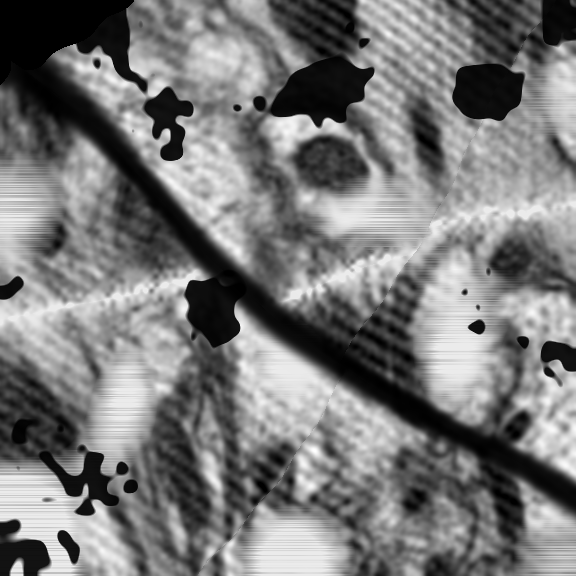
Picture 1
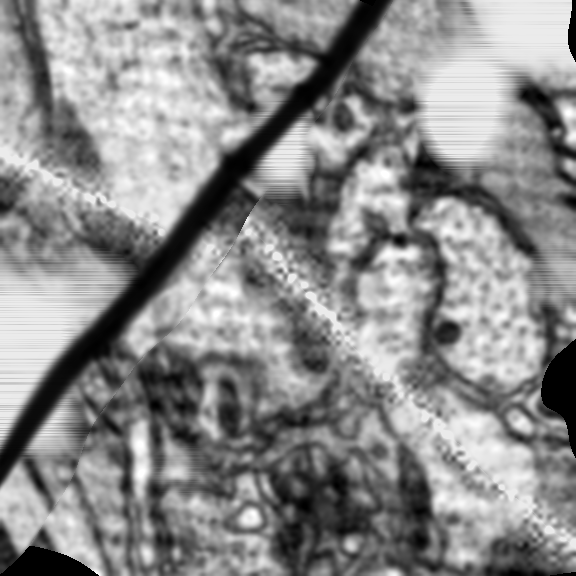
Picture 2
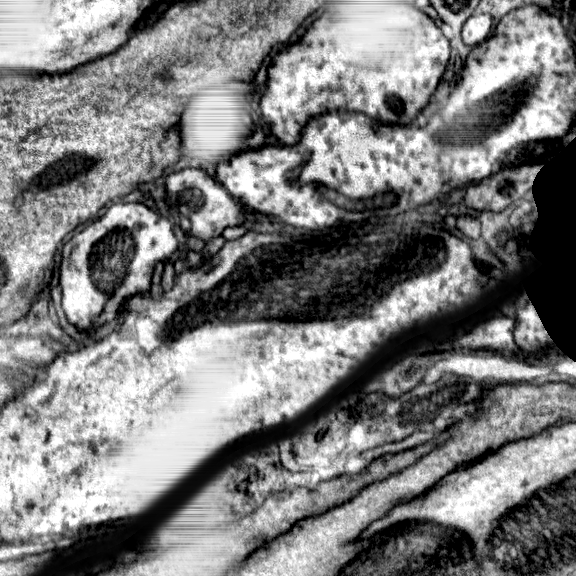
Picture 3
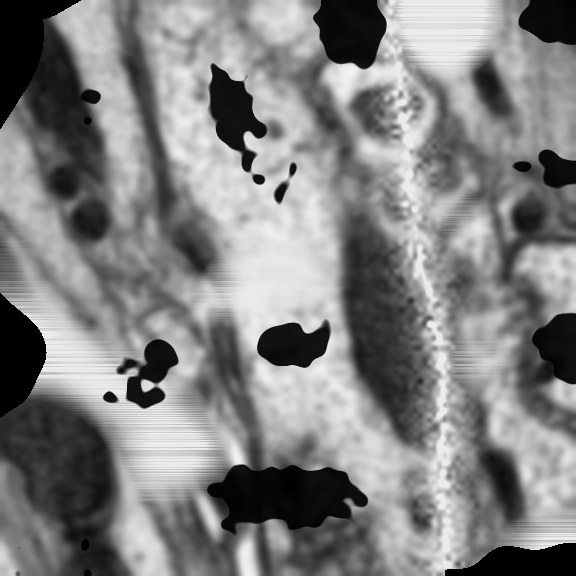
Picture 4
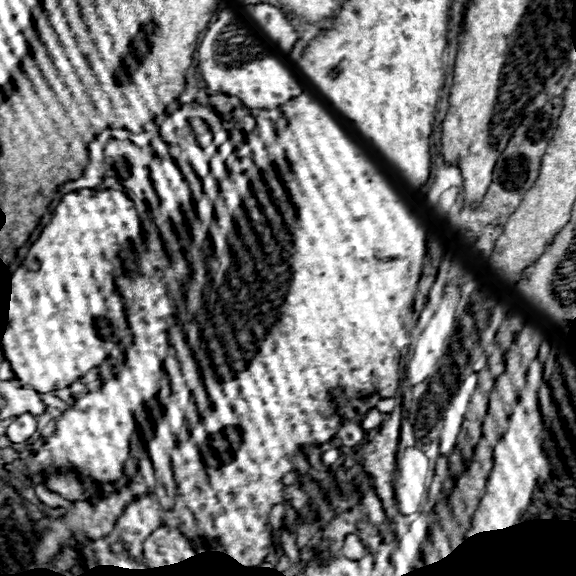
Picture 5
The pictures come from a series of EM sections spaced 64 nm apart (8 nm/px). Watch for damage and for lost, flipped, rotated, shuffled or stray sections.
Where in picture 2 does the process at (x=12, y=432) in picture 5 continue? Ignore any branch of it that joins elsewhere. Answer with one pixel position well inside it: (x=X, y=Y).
(x=518, y=422)

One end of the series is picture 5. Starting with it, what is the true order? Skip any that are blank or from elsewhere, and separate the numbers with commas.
5, 4, 1, 3, 2

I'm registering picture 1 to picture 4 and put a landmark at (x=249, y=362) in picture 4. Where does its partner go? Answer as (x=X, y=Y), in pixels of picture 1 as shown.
(x=234, y=363)

